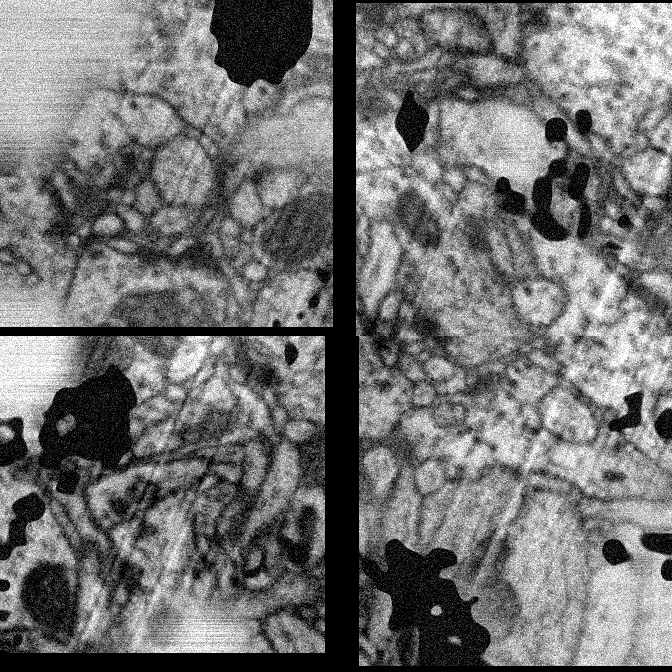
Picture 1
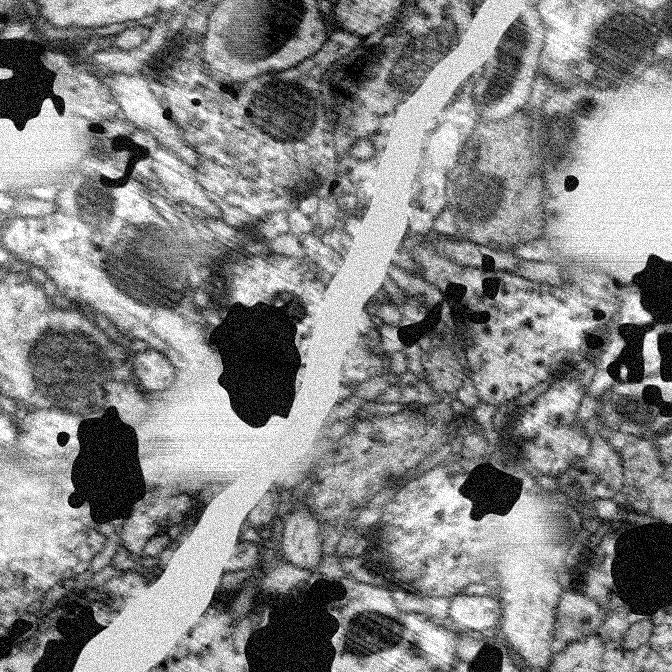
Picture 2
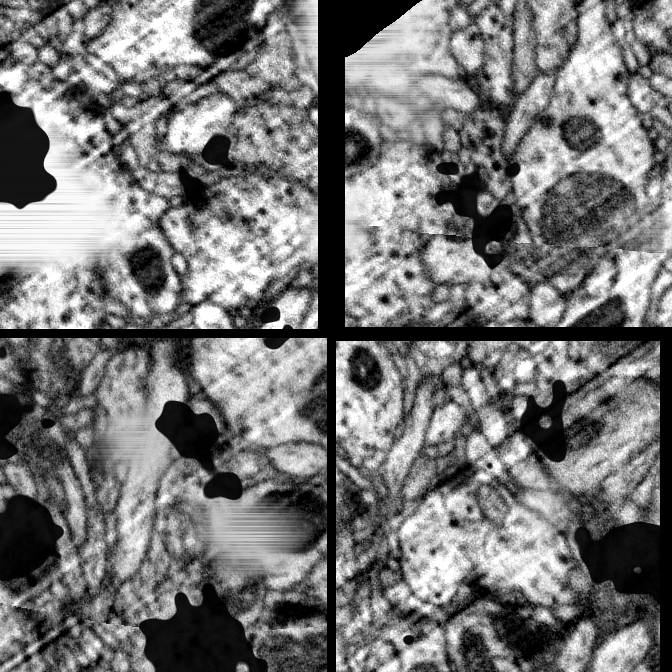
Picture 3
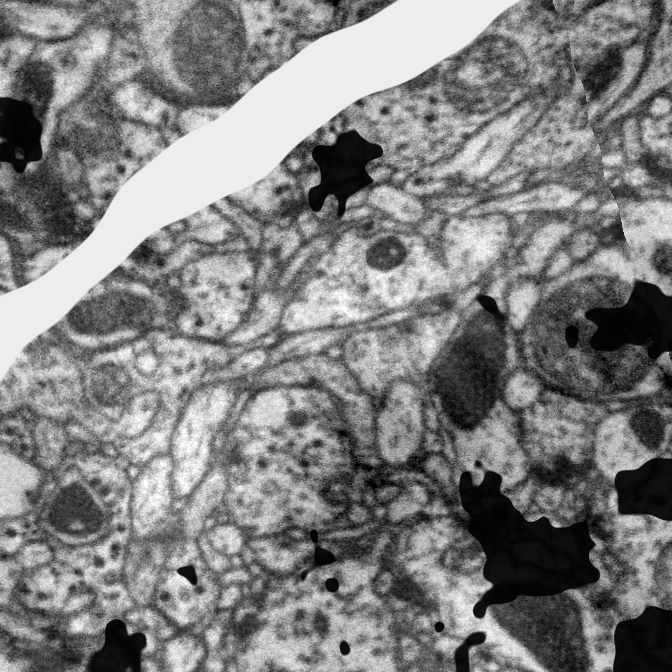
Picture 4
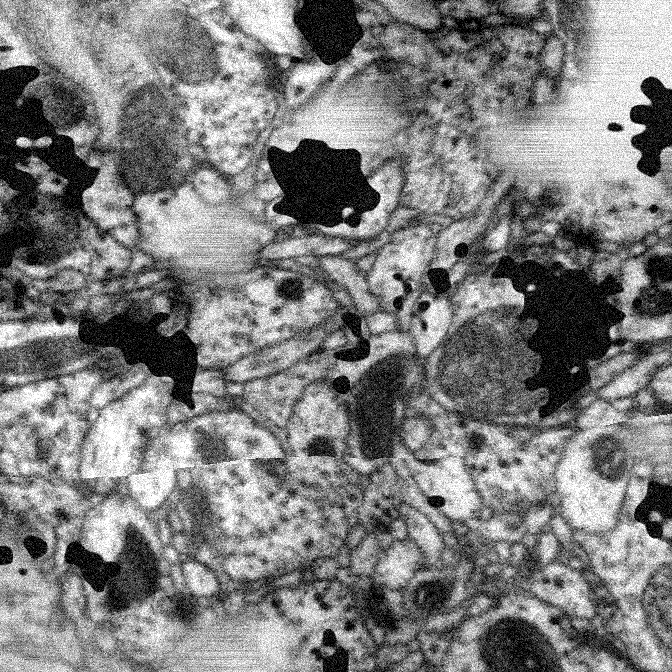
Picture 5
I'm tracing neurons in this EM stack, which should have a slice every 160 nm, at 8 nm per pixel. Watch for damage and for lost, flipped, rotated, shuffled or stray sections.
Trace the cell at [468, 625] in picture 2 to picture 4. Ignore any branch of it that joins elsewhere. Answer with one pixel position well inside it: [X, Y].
[226, 538]

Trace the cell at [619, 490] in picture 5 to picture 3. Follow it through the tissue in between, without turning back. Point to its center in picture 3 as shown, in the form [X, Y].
[458, 250]

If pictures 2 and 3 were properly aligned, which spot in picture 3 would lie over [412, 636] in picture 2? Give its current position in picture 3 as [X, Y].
[159, 296]

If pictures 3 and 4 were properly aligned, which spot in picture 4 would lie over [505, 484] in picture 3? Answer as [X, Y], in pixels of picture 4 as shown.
[230, 209]

